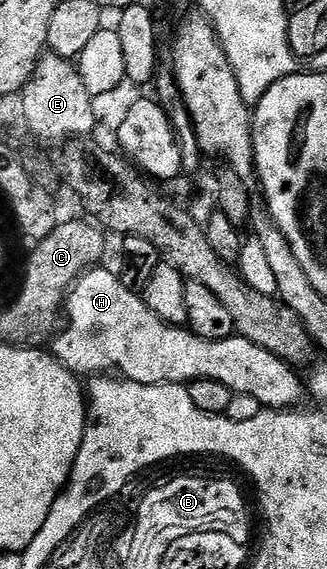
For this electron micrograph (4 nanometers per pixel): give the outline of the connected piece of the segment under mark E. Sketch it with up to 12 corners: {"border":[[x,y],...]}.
{"border":[[47,52],[21,91],[43,142],[96,133],[92,97],[70,58]]}

